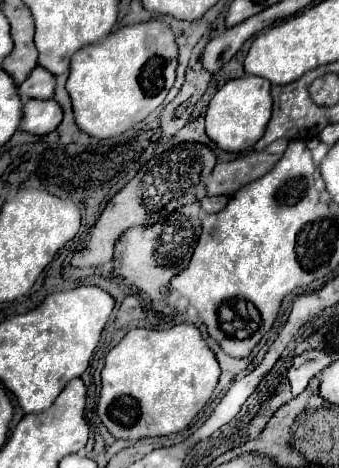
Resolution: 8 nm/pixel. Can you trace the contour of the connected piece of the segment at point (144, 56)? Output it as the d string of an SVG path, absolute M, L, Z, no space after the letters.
M149 20L125 26L101 42L89 44L71 56L67 92L79 128L93 138L111 138L149 116L175 82L177 44L165 22Z

